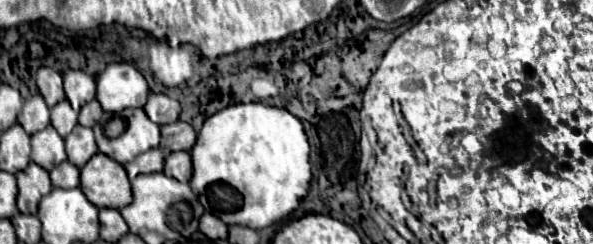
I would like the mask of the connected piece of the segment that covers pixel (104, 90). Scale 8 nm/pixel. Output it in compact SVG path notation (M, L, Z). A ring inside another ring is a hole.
M111 63L97 75L97 101L103 111L117 113L119 109L143 107L149 97L145 77L129 63Z

